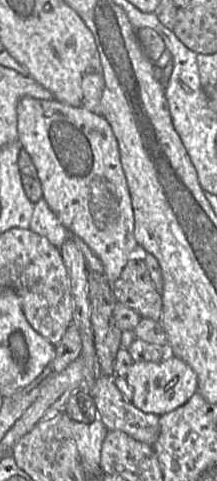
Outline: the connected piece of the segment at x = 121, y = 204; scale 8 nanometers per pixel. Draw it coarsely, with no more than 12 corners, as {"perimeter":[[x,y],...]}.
{"perimeter":[[23,97],[43,199],[110,284],[139,247],[100,114]]}

